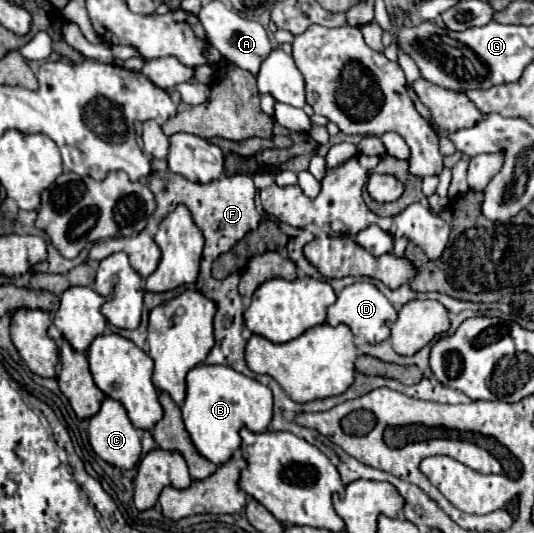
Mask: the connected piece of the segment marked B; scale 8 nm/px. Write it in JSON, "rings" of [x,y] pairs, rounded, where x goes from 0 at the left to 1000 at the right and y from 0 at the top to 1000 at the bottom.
{"rings":[[[369,685],[350,700],[350,745],[339,760],[343,794],[369,846],[403,872],[425,869],[451,839],[451,801],[496,812],[511,779],[507,730],[421,685]]]}

